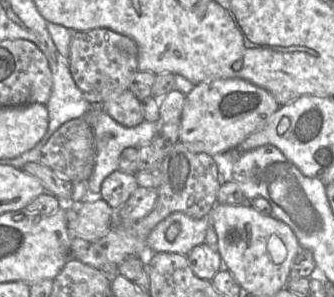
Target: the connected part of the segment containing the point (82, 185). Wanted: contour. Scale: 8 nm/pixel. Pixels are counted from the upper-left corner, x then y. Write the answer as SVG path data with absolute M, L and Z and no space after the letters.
M100 107L90 108L87 116L84 116L88 124L92 127L95 138L95 165L92 175L87 181L72 182L73 189L70 200L61 200L66 207L76 208L76 205L86 194L87 188L92 193L99 193L103 180L112 172L119 169L119 157L123 149L127 147L139 148L151 144L158 127L158 123L144 120L135 127L124 127L117 123Z

